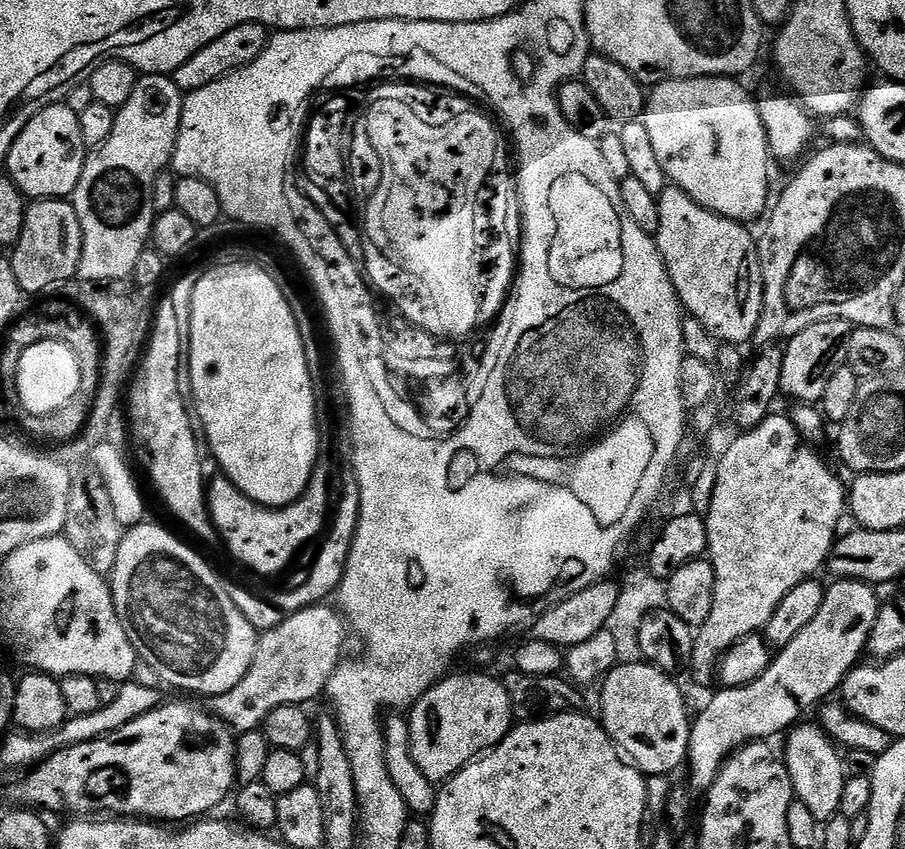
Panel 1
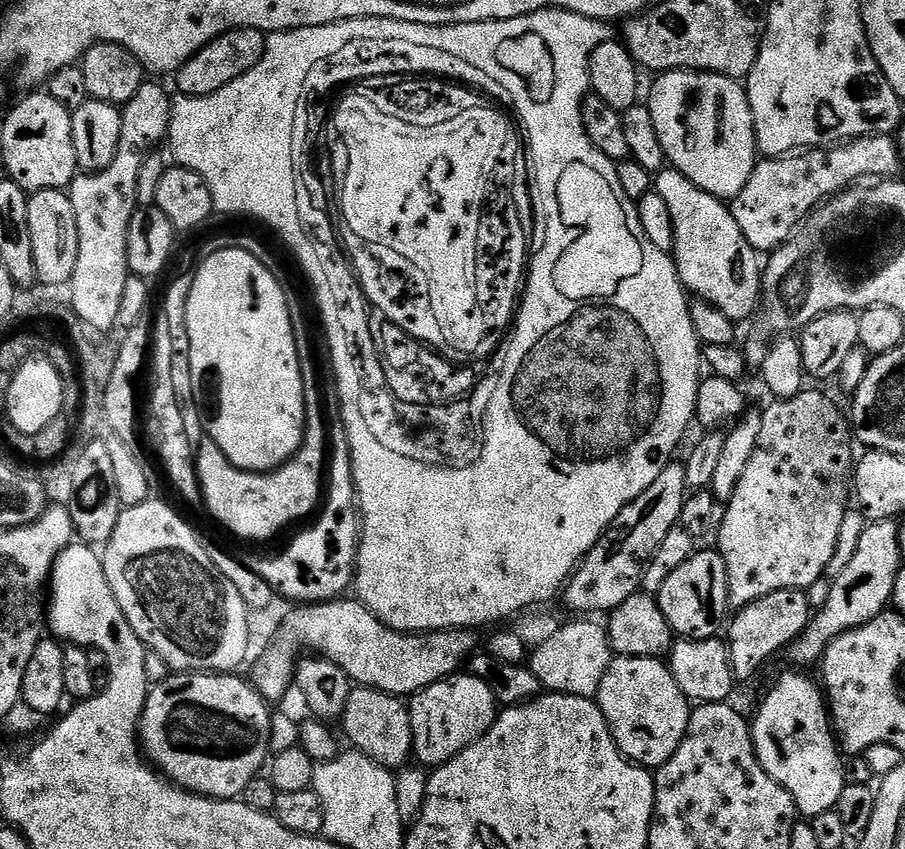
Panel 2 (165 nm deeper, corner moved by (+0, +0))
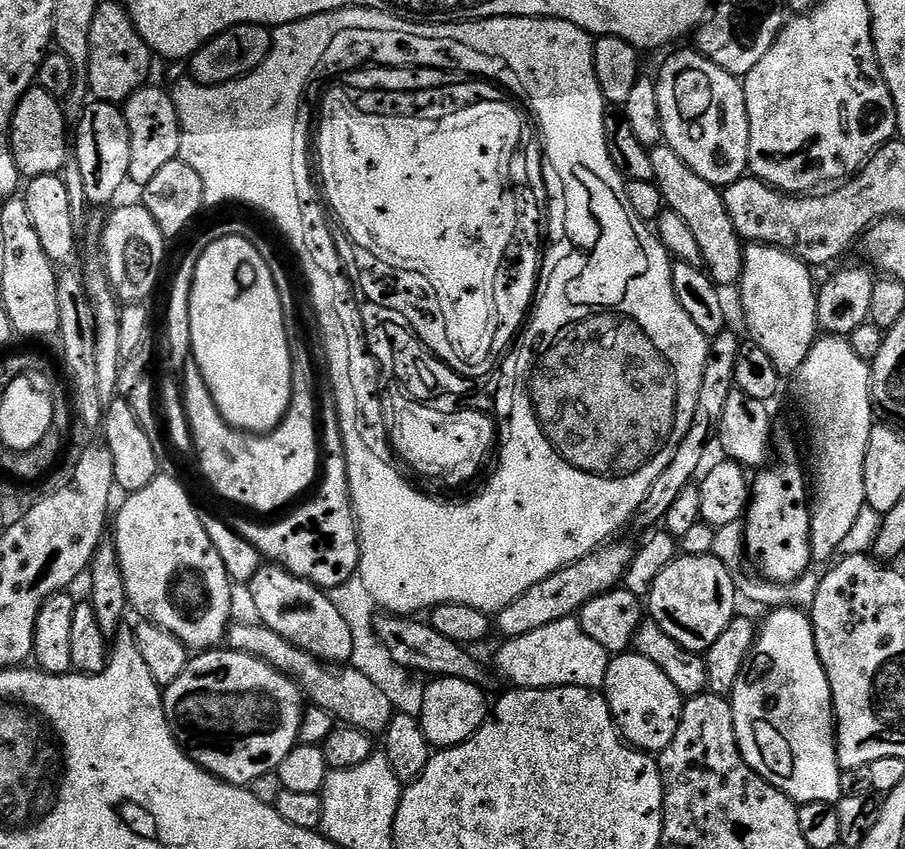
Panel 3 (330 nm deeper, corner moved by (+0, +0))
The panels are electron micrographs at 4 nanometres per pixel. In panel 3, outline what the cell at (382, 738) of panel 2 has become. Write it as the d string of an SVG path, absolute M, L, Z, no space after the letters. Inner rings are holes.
M229 624L226 648L229 652L250 654L266 662L274 670L286 674L300 686L301 692L315 707L329 712L341 725L357 728L369 734L383 734L390 726L394 715L391 702L369 678L351 666L325 664L323 660L314 658L314 654L286 642L282 634L274 634L274 630L270 630L265 624Z

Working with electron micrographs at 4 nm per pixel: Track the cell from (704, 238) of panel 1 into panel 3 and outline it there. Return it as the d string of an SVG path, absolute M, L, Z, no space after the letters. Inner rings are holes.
M667 146L651 149L650 162L654 165L654 182L662 194L667 208L674 210L690 226L698 247L702 249L702 258L706 271L717 285L739 285L740 275L744 270L744 249L740 235L734 230L734 222L726 210L723 191L717 185L706 182L706 178L698 178L678 154Z

